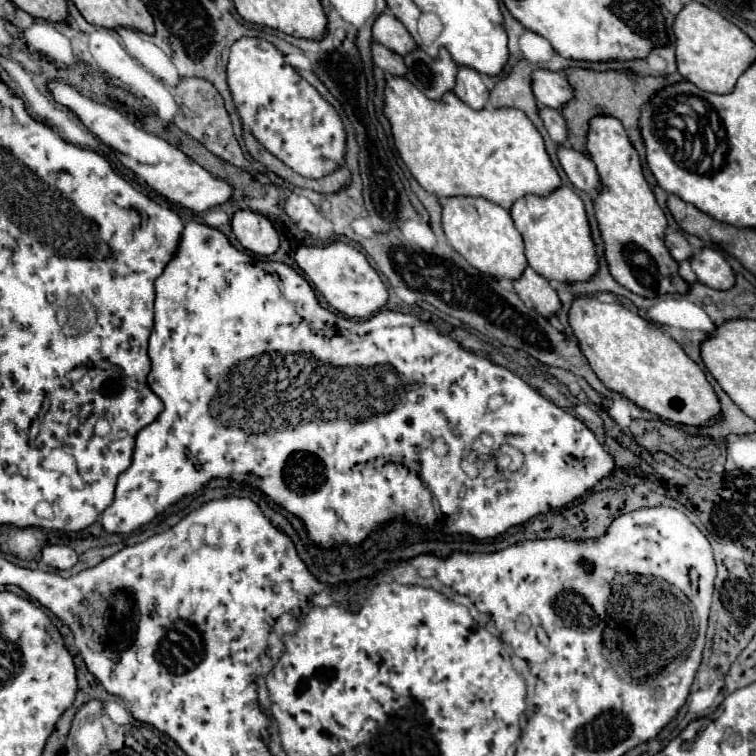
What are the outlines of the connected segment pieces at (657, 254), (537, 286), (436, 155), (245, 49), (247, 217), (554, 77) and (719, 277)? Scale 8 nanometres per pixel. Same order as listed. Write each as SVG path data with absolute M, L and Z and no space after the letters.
M594 115L588 121L586 149L600 175L600 191L594 213L604 241L604 257L612 277L628 291L642 297L686 293L686 281L678 275L678 263L664 247L666 215L658 207L650 185L642 175L640 157L628 141L622 123L610 115Z
M526 267L518 279L512 281L514 291L526 303L526 307L538 311L540 315L554 315L560 307L556 291L546 283L542 275L538 275L532 267Z
M388 77L384 85L384 117L392 127L394 145L410 169L412 177L432 195L452 197L452 195L478 195L504 209L510 209L518 197L528 193L548 195L560 185L560 177L546 153L544 141L532 121L518 109L472 109L462 103L452 91L442 95L442 99L426 99L406 77Z
M242 37L230 47L228 85L244 129L296 173L322 177L344 161L346 131L336 109L266 39Z
M250 209L236 211L232 217L232 233L240 245L256 255L272 255L278 251L278 233L272 223Z
M550 69L532 71L532 93L538 105L554 107L554 109L560 109L572 97L572 89L568 81L562 79L560 73Z
M702 247L690 257L692 271L698 281L714 289L730 289L734 285L734 273L726 259L712 247Z

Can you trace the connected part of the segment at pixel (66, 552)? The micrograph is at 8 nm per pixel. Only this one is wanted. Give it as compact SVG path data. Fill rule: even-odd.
M48 545L42 551L42 559L56 569L70 569L76 563L76 553L68 545Z

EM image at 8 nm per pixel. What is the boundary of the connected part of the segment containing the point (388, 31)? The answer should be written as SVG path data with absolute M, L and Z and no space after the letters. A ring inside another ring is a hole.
M384 11L382 15L376 17L376 21L372 25L372 37L374 37L374 41L386 45L390 51L394 51L398 55L404 55L406 51L412 51L416 47L414 39L406 31L406 27L388 11Z

